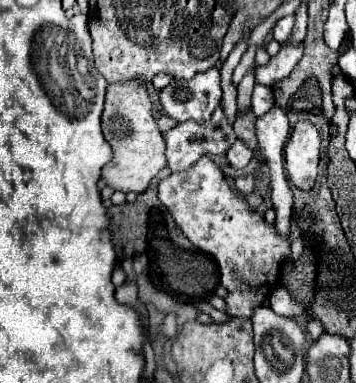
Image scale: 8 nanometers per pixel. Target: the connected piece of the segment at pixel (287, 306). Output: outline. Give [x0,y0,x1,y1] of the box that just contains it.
[271,289,305,317]

